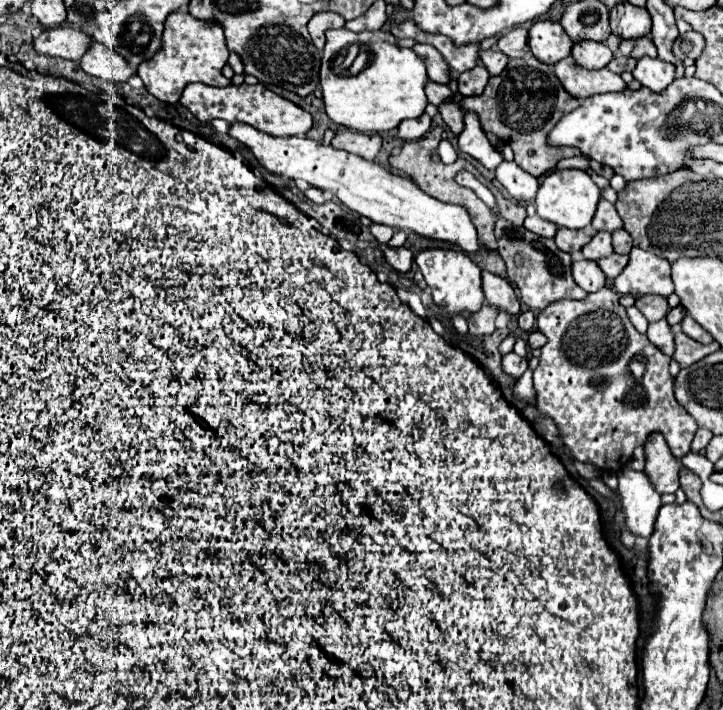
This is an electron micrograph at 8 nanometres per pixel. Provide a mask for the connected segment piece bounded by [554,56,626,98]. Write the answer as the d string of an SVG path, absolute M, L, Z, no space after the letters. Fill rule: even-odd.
M572 56L554 64L554 72L556 72L558 80L562 82L562 86L574 98L588 98L588 96L602 94L602 92L622 92L622 90L626 90L626 84L618 74L610 72L608 68L602 68L602 70L580 68L572 60Z

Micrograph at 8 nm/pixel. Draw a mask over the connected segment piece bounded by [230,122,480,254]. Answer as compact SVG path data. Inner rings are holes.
M232 124L230 136L242 142L246 148L254 152L258 162L272 174L286 176L292 180L306 180L310 186L320 190L330 190L334 196L340 198L350 210L358 212L360 216L370 218L376 224L386 224L398 230L414 232L422 238L430 238L436 242L456 244L466 254L476 254L480 250L476 228L470 220L470 214L464 206L446 204L422 192L410 178L398 176L388 172L376 162L362 160L344 150L336 150L332 146L324 146L310 138L288 136L276 138L266 132L260 132L248 124Z

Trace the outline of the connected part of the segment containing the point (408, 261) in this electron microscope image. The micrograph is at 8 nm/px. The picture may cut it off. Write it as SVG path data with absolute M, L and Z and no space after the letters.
M382 244L382 252L384 252L384 256L386 256L386 262L394 268L394 270L398 270L400 274L406 274L406 272L410 272L410 266L412 266L412 260L414 260L414 254L408 250L408 248L388 248L386 244Z

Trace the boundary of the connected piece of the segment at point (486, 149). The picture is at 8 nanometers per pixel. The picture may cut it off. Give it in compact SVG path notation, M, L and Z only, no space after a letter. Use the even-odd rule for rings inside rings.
M474 112L464 114L464 130L458 136L460 150L470 154L474 160L478 160L486 170L496 170L502 162L500 152L490 144L486 134L480 130L480 122L474 116Z

